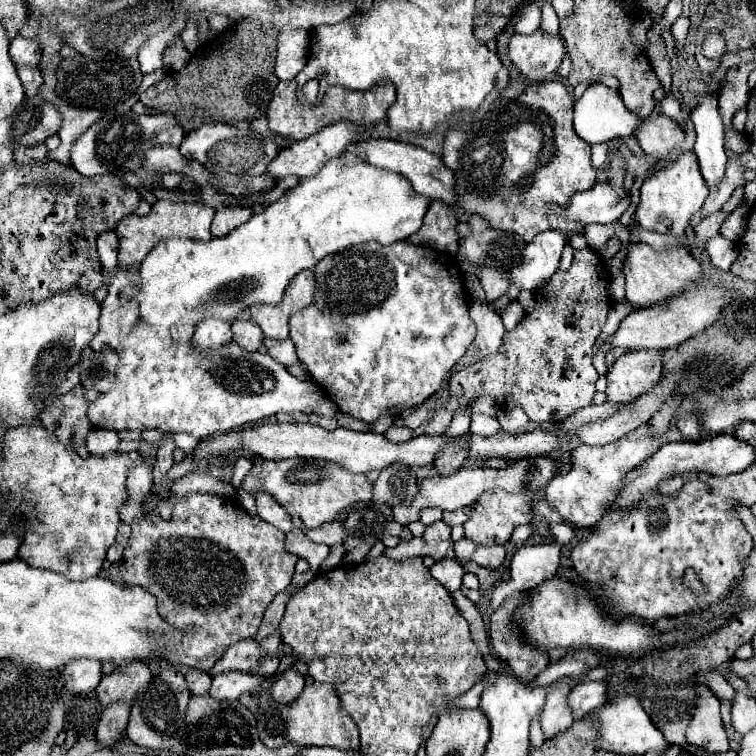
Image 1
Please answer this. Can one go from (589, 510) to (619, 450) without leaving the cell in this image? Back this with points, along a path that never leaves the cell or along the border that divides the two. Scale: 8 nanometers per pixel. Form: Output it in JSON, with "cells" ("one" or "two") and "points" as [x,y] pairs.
{"cells":"one","points":[[602,482]]}

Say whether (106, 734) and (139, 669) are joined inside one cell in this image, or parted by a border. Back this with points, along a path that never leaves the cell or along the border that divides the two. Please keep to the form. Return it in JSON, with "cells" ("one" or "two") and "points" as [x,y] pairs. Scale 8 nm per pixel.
{"cells":"two","points":[[103,707],[107,707],[108,705],[120,701],[126,702],[128,705],[131,705]]}

